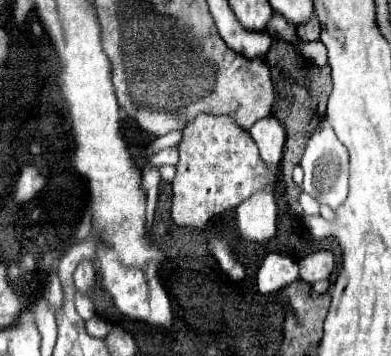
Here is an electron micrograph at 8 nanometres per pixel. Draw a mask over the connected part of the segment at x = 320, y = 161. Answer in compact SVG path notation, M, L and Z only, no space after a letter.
M322 121L312 133L306 148L305 155L301 159L301 167L305 171L303 179L303 191L309 193L313 199L317 199L321 205L327 205L331 209L339 207L347 197L347 179L349 179L349 153L347 147L337 139L331 125Z

